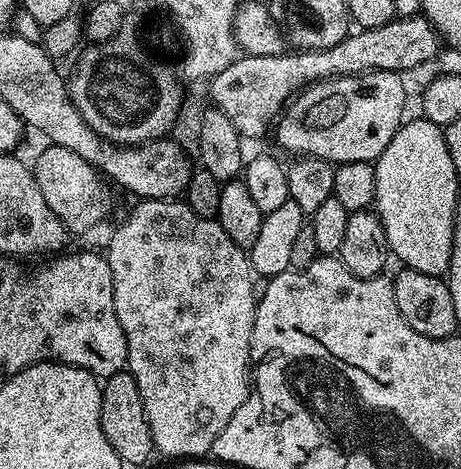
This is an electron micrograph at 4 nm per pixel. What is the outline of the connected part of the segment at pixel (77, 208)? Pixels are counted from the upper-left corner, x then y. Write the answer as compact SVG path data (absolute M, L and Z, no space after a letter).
M51 144L45 147L36 158L36 166L34 162L34 173L38 188L42 188L42 197L50 204L50 212L54 212L73 235L94 229L108 214L109 183L99 170L86 164L78 152Z

